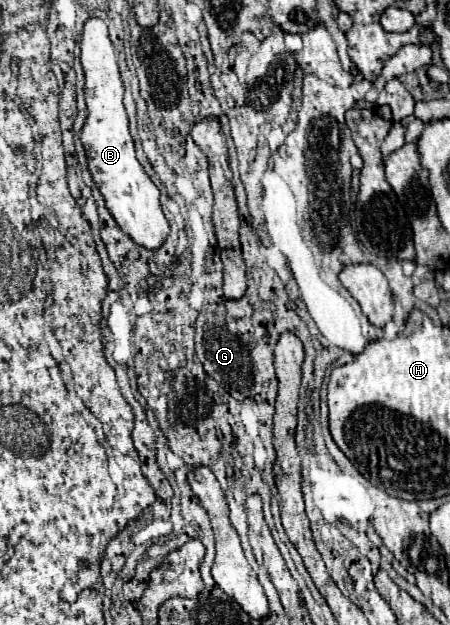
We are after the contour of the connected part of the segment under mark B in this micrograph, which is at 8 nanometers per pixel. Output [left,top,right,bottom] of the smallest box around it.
[80,17,170,249]

